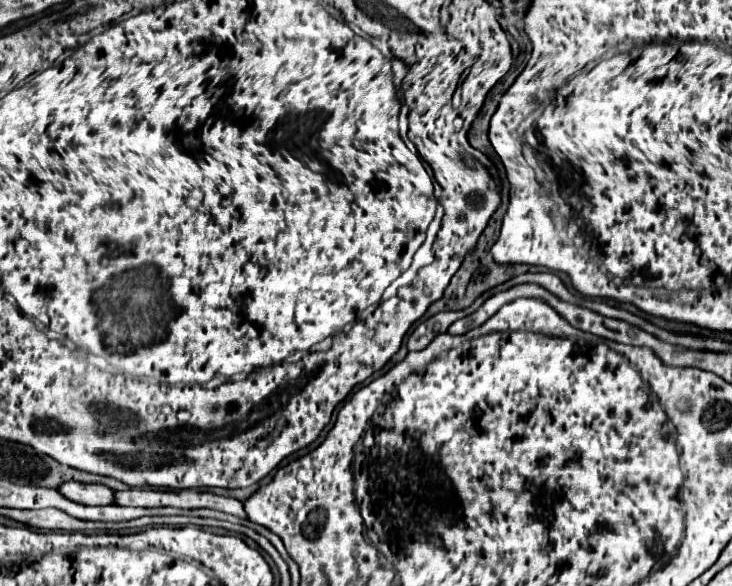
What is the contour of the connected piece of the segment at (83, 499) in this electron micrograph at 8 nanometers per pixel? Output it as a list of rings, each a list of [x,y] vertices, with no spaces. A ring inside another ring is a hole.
[[[64,482],[58,486],[60,494],[72,502],[80,502],[84,506],[106,506],[114,500],[114,490],[108,490],[102,484],[80,484],[80,482]]]

